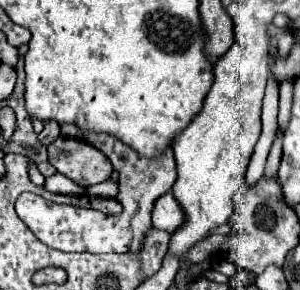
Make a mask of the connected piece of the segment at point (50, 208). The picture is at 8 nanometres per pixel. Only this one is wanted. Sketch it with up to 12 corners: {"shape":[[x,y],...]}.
{"shape":[[112,135],[96,145],[120,173],[116,217],[22,193],[18,217],[58,251],[138,251],[154,201],[176,181],[172,149],[138,159]]}

